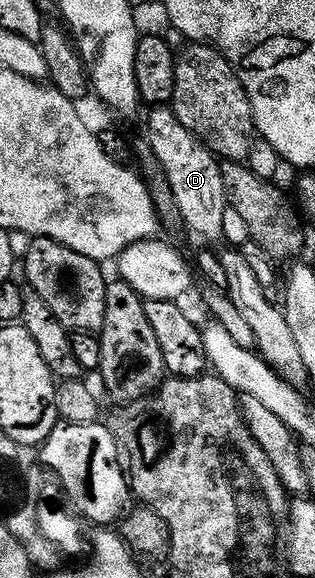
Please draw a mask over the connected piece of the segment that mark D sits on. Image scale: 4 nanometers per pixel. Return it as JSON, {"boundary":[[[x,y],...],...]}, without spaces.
{"boundary":[[[152,106],[148,111],[148,149],[152,152],[153,161],[164,174],[164,181],[174,194],[183,227],[192,232],[201,232],[208,240],[221,239],[222,212],[226,205],[220,160],[213,156],[211,150],[199,140],[178,118],[170,106]]]}

